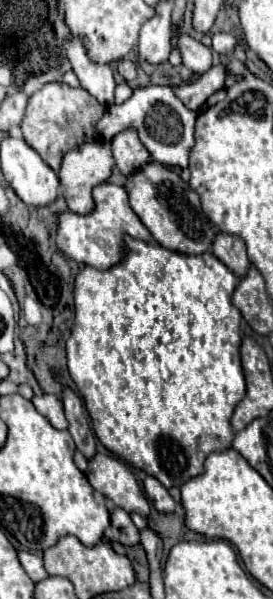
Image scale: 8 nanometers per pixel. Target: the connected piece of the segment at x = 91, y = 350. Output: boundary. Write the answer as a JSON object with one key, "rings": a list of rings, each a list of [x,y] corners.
{"rings":[[[126,237],[126,247],[128,253],[122,263],[116,267],[110,267],[106,271],[94,269],[94,267],[84,267],[76,281],[74,281],[74,311],[76,311],[76,321],[72,327],[72,335],[66,341],[66,353],[68,353],[68,369],[78,385],[78,391],[84,397],[88,415],[92,419],[92,429],[100,443],[120,459],[128,461],[132,467],[146,471],[148,475],[156,477],[166,489],[170,487],[182,487],[186,481],[198,477],[204,473],[204,459],[214,453],[214,451],[228,451],[232,447],[234,439],[234,429],[232,429],[232,413],[238,401],[246,395],[246,381],[242,373],[242,363],[240,363],[240,311],[232,305],[232,293],[238,285],[236,275],[222,263],[218,261],[212,253],[202,253],[202,255],[180,255],[174,251],[168,251],[160,247],[158,243],[144,243],[132,237]]]}

